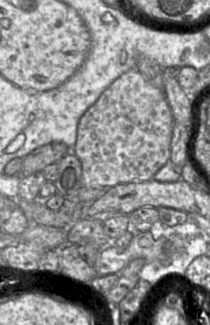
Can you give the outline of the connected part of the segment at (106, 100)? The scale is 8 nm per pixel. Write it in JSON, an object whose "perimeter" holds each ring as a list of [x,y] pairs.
{"perimeter":[[[137,69],[119,76],[82,115],[77,127],[76,144],[72,152],[82,166],[83,185],[108,189],[118,184],[145,182],[170,161],[170,145],[174,117],[162,89],[151,85]]]}

